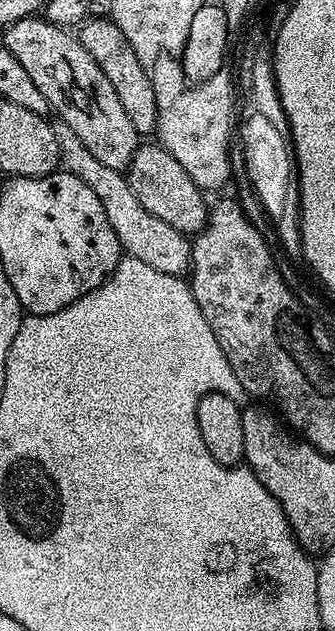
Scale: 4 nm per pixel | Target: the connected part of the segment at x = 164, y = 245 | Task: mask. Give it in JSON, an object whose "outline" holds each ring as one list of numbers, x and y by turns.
{"outline":[[59,120,52,122,54,136,58,138,60,149,60,166,67,173,78,176,98,200,102,200,102,208,106,212,106,220,110,220,110,228,114,228,114,236,118,236,120,249,127,257,142,260,142,264,150,264,150,268,158,268,158,272,184,276,189,273,192,264,192,242,189,235,178,232,178,228,170,228,166,220,158,220,142,204,138,204,138,196,130,188,127,177,121,171,114,168,106,168,102,160,96,159,74,136,74,128,70,128,65,122]]}

